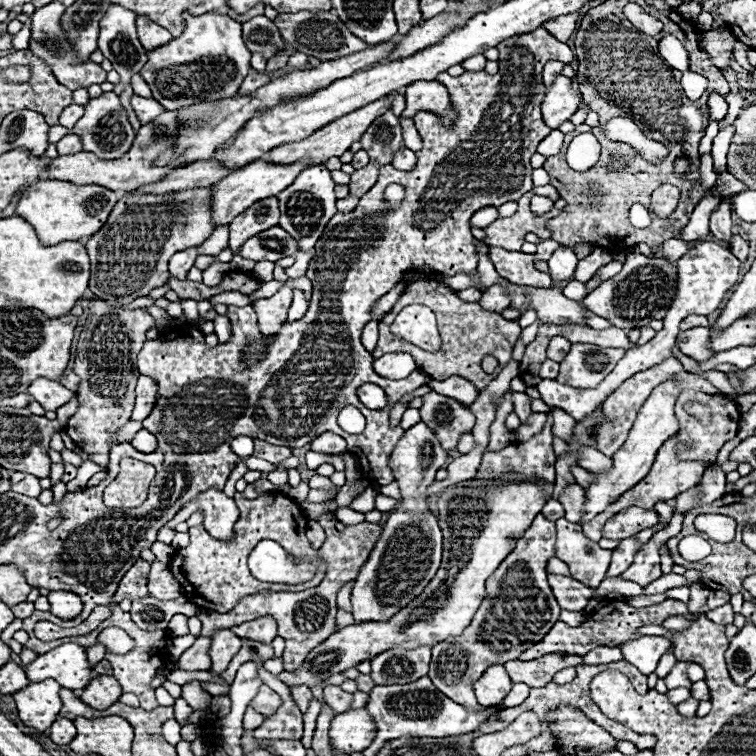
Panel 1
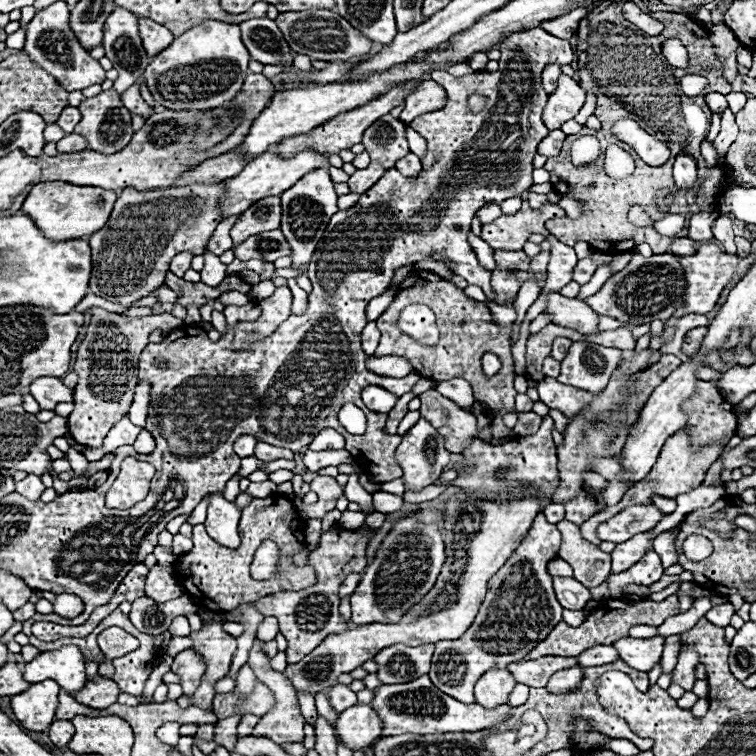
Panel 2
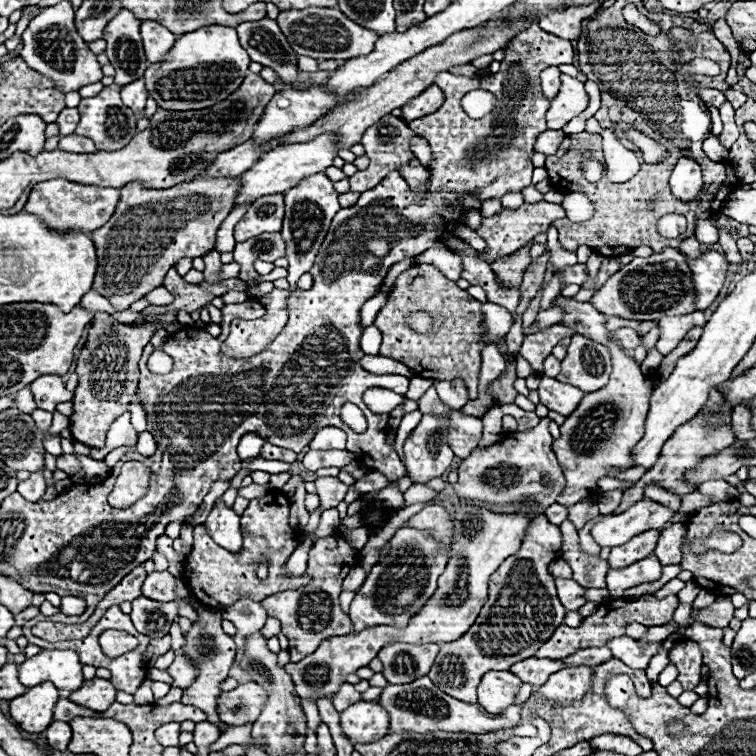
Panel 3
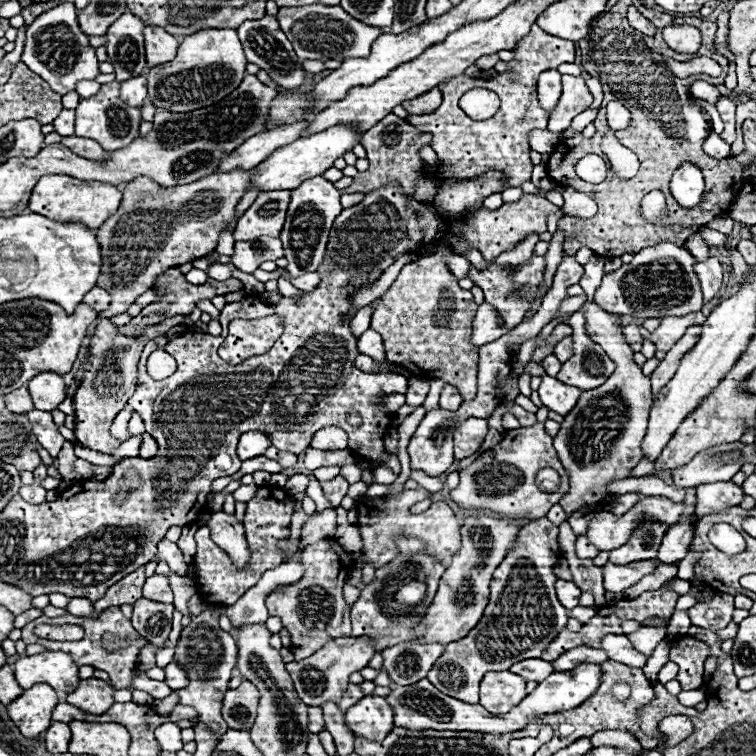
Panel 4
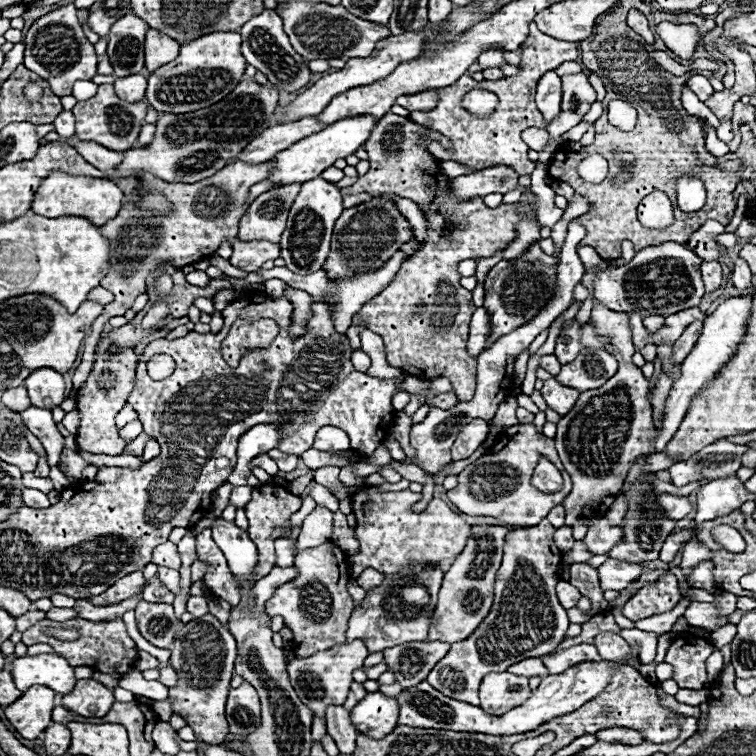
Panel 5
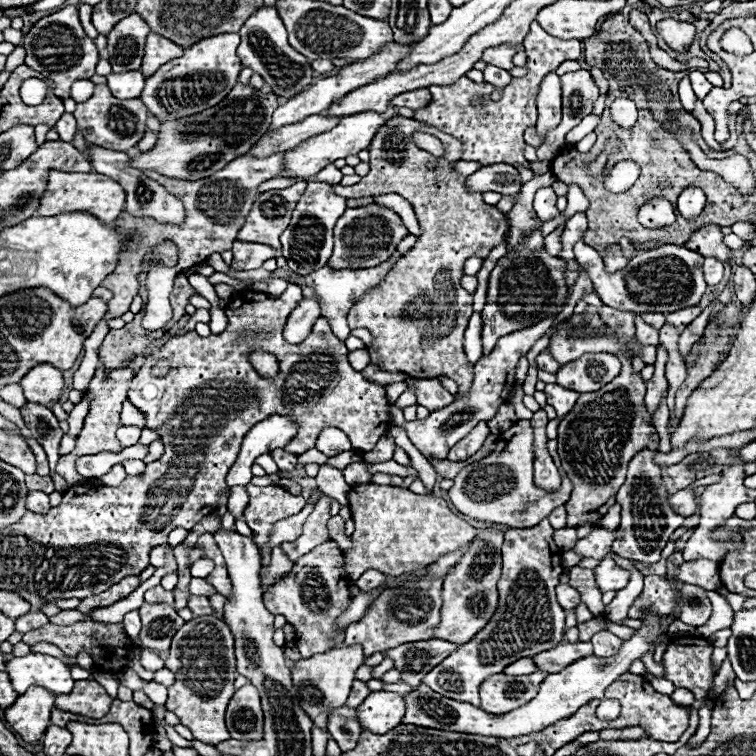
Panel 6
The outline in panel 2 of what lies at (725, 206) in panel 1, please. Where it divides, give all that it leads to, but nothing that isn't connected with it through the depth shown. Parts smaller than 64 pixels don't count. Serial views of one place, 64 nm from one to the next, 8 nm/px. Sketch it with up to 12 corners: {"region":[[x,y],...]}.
{"region":[[718,214],[712,224],[714,238],[726,252],[736,254],[728,214]]}

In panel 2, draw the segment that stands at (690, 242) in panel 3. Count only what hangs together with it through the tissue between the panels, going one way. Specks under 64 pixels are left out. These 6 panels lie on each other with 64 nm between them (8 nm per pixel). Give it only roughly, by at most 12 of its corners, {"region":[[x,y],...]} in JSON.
{"region":[[676,238],[670,248],[670,254],[692,256],[696,244],[690,238]]}

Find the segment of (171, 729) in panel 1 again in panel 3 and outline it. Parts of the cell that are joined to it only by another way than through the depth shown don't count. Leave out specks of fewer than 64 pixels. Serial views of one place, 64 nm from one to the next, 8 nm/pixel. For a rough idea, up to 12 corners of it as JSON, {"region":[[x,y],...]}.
{"region":[[178,722],[164,724],[156,730],[162,746],[180,746]]}

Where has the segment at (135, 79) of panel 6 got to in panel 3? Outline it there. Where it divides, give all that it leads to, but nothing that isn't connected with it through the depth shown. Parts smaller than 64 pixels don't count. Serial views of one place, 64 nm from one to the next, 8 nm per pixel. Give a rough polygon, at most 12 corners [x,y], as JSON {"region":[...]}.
{"region":[[144,80],[122,88],[122,102],[136,114],[146,104]]}

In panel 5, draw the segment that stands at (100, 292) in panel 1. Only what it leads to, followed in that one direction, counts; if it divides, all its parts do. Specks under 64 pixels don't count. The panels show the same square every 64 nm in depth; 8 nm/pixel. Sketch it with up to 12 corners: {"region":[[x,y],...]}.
{"region":[[234,162],[194,184],[142,174],[174,212],[124,204],[100,226],[124,316],[150,272],[234,240],[250,186],[272,162]]}

